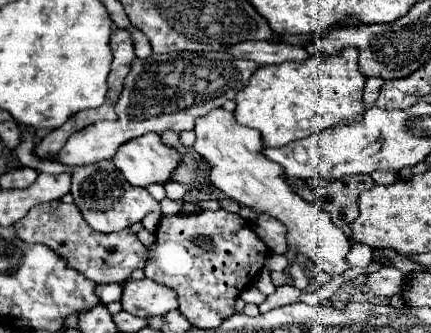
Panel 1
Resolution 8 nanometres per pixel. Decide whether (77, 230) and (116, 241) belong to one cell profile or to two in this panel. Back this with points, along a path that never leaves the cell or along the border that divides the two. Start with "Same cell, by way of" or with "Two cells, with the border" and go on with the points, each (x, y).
Same cell, by way of (96, 236)

